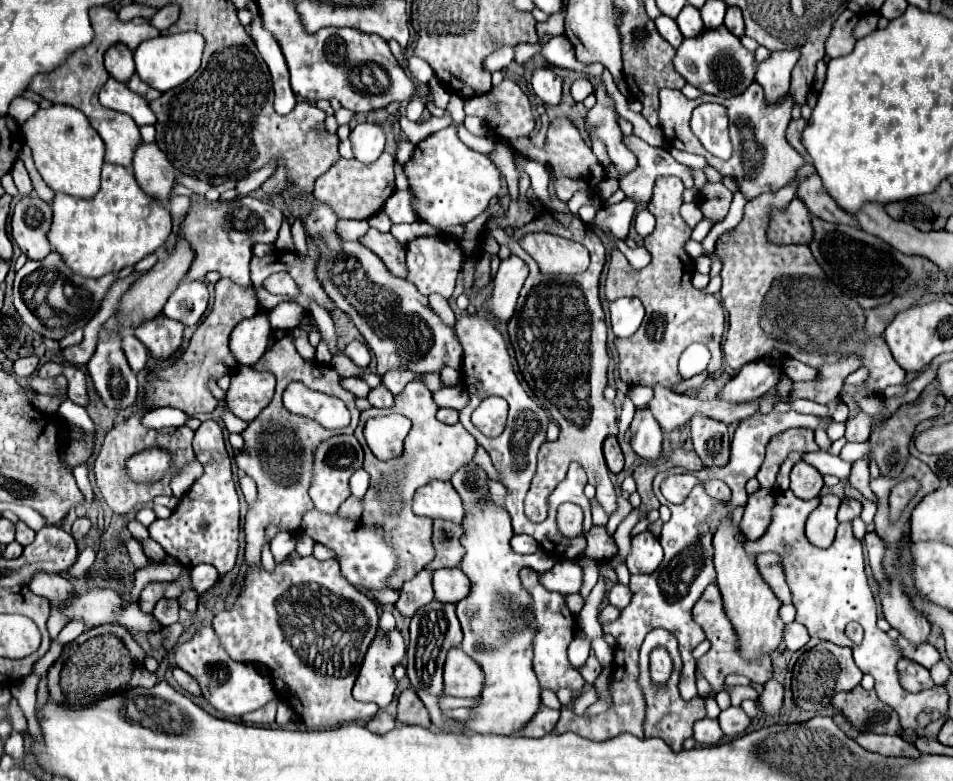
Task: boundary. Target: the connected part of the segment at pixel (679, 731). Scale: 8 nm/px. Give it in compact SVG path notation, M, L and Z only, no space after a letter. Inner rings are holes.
M656 628L652 630L648 636L644 639L644 644L640 648L640 664L638 664L638 670L640 670L640 676L638 676L638 684L640 684L640 690L644 694L644 700L646 700L646 720L644 720L644 736L650 738L650 736L658 736L662 738L674 752L680 752L682 750L682 744L686 738L692 736L692 726L696 720L704 718L706 716L706 708L704 708L704 698L696 696L694 700L686 702L682 700L680 692L678 692L678 678L680 678L680 672L682 672L682 660L680 660L680 652L678 652L678 640L668 632L668 630L662 630L662 628ZM656 646L664 646L668 648L672 660L674 660L674 672L668 680L668 684L660 690L652 688L650 680L648 680L648 654L652 648Z

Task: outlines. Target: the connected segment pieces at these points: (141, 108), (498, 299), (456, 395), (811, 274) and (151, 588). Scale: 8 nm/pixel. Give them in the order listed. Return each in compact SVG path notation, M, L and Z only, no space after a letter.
M108 78L108 82L100 90L100 102L110 110L130 114L138 126L156 124L156 114L152 112L148 100L144 96L132 92L126 84L122 84L118 80Z
M510 256L500 262L500 268L494 276L494 290L486 302L488 312L498 320L508 320L514 314L518 294L528 276L528 266L518 258Z
M460 384L460 386L454 386L454 388L440 388L440 390L432 392L432 398L438 404L438 408L460 410L468 402L468 392Z
M804 164L790 184L750 200L744 220L716 242L716 254L722 262L720 296L728 312L728 340L722 346L724 360L732 370L738 370L776 348L812 368L820 368L824 362L838 360L838 354L856 352L864 356L864 366L870 368L870 378L866 380L870 388L882 392L886 386L902 386L908 382L906 370L896 364L882 336L862 342L864 310L816 268L810 248L804 244L776 246L766 240L768 208L786 208L796 196L798 182L814 172L812 164Z
M150 582L140 594L140 606L144 606L146 612L152 612L154 604L164 596L164 590L166 590L164 582Z

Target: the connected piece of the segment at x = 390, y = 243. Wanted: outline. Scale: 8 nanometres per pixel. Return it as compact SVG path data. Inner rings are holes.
M370 228L370 232L360 238L360 242L368 246L376 256L380 256L380 260L388 266L388 270L394 276L398 278L408 276L408 268L404 262L404 254L406 254L404 246L392 234L382 234L376 228Z

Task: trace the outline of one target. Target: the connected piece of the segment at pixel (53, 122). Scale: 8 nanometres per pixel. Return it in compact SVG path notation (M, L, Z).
M52 104L28 118L22 124L22 130L40 176L54 192L66 192L76 198L92 198L98 192L100 168L104 164L104 142L78 108Z

